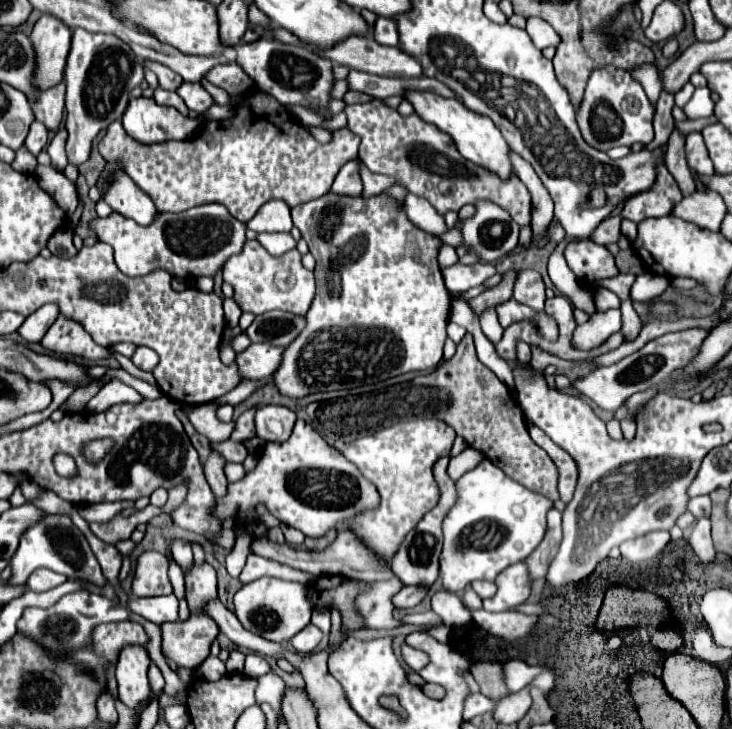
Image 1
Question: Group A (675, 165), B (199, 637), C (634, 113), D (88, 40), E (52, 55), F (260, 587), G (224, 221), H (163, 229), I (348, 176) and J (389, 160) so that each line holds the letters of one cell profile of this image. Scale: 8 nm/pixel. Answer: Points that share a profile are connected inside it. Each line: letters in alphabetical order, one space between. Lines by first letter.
A
B
C
D
E
F
G H
I
J

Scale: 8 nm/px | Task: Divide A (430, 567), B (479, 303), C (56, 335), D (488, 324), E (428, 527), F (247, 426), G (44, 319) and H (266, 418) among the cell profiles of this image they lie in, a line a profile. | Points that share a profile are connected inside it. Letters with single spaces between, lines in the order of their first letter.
A E
B
C
D
F
G
H

